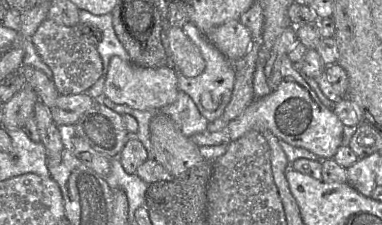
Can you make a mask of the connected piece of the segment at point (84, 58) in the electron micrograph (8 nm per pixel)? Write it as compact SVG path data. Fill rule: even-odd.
M46 18L30 40L42 61L50 67L52 81L59 95L86 92L102 75L102 58L97 47L77 33L73 27L60 25Z

